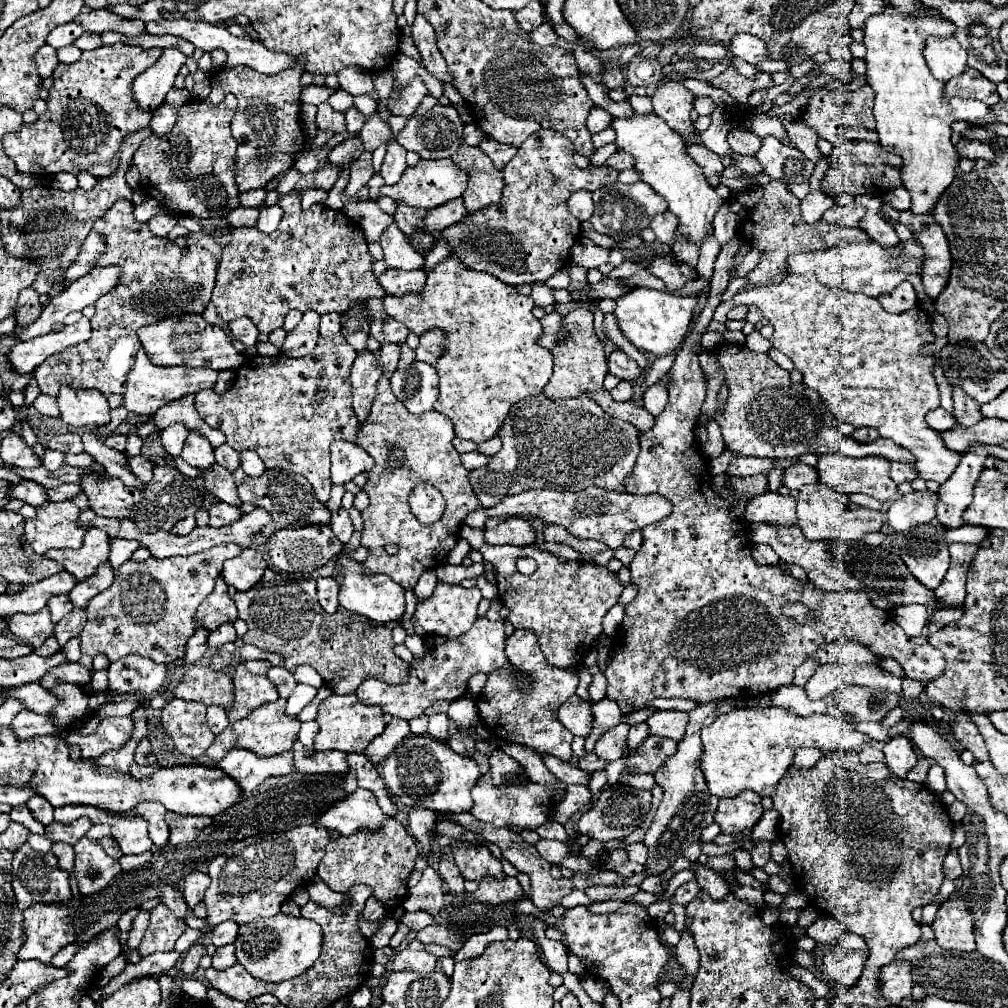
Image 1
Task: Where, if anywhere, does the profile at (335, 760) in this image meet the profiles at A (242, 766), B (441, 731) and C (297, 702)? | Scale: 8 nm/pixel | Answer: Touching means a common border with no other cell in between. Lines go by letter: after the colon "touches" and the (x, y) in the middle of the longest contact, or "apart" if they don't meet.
A: touches (292, 760)
B: apart
C: apart

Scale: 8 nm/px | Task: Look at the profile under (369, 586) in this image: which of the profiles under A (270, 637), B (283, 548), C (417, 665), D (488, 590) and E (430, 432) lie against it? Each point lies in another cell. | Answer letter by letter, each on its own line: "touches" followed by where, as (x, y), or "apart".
A: touches (376, 621)
B: touches (339, 552)
C: apart
D: apart
E: touches (384, 574)

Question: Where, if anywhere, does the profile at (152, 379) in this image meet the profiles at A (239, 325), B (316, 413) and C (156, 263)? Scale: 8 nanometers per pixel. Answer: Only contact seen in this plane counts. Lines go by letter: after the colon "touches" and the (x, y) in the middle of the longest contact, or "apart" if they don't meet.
A: apart
B: touches (203, 390)
C: touches (130, 369)

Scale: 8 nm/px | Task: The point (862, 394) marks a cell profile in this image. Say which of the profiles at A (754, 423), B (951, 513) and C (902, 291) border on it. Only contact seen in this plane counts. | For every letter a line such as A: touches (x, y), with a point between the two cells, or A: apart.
A: touches (822, 400)
B: touches (954, 469)
C: touches (893, 312)

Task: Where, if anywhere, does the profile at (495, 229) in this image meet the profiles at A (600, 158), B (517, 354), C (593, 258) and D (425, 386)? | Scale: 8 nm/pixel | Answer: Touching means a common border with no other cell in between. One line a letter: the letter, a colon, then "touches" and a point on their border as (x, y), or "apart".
A: touches (598, 165)
B: touches (481, 271)
C: touches (570, 250)
D: apart

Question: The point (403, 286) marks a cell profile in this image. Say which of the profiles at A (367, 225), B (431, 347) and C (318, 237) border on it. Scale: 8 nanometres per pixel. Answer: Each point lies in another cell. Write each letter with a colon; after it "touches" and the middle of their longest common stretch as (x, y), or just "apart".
A: apart
B: apart
C: touches (381, 287)

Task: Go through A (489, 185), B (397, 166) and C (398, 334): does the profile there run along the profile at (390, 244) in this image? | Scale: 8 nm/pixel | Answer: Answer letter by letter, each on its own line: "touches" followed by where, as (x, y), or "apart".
A: apart
B: apart
C: apart

